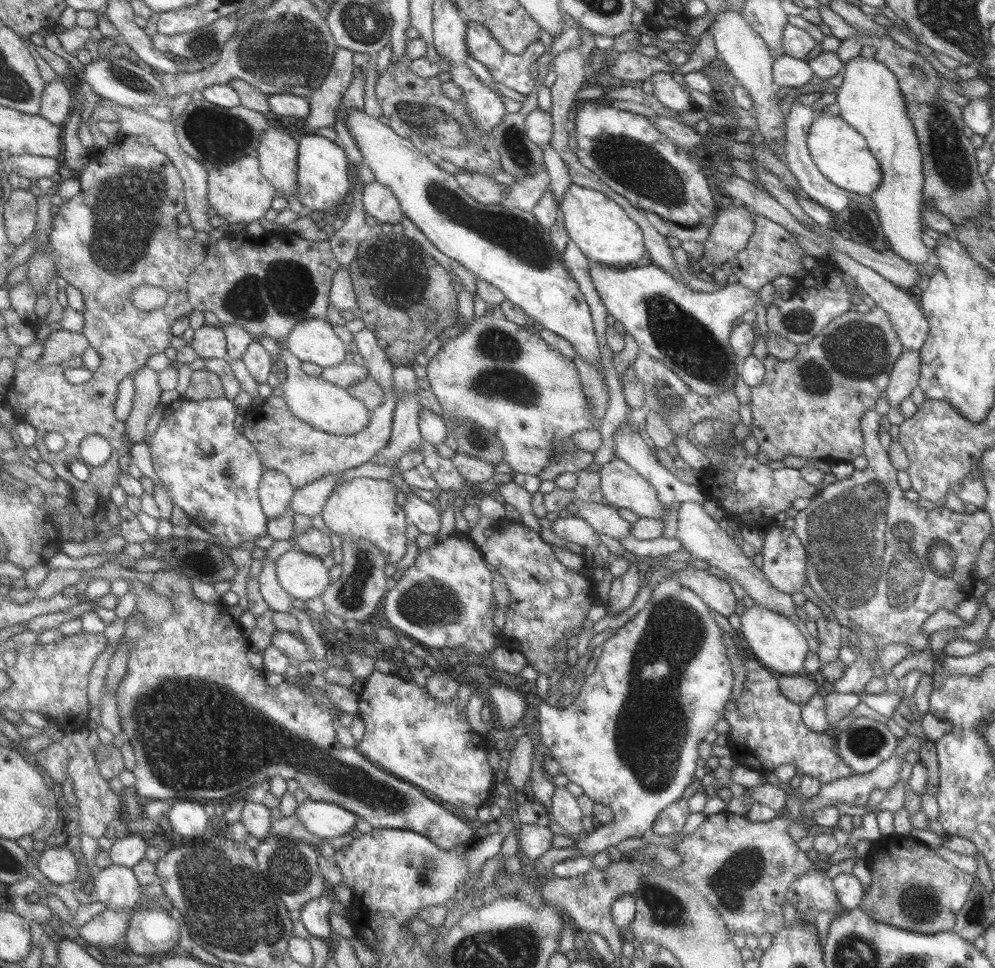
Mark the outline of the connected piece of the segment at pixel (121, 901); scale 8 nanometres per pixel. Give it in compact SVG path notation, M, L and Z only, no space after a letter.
M112 864L98 870L93 882L92 899L114 911L134 910L145 895L136 873L125 865Z

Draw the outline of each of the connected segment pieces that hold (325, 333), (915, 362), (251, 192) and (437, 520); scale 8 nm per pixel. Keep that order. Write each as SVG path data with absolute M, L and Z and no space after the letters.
M319 317L297 323L286 344L298 359L317 364L323 370L350 358L349 345L337 336L329 320Z
M903 350L892 366L885 391L889 408L897 409L917 386L920 356L917 351Z
M257 156L234 160L208 172L208 202L226 224L248 225L264 218L279 196L275 186L261 174Z
M406 491L406 503L403 506L408 516L408 524L414 524L419 532L434 536L441 528L441 513L433 503L421 500L419 496Z

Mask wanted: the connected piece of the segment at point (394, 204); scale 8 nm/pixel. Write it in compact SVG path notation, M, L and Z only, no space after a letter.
M378 181L365 185L363 207L378 224L399 225L406 218L393 191Z

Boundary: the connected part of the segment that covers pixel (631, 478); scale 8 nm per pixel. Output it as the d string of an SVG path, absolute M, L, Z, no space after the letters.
M614 456L601 465L598 473L601 494L611 507L625 508L639 518L662 518L666 514L666 510L658 503L656 490L621 459Z

